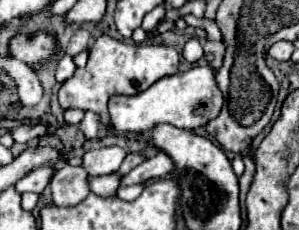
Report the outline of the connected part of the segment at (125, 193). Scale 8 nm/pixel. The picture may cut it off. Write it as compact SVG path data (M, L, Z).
M142 184L140 186L122 186L120 190L118 190L118 198L120 200L126 200L126 202L134 202L138 196L140 196L140 192L142 192Z

